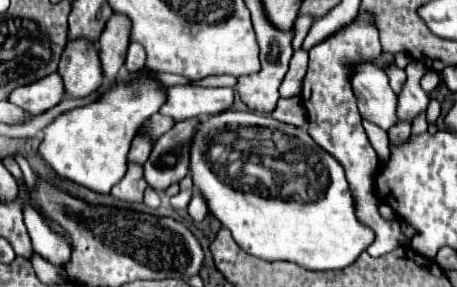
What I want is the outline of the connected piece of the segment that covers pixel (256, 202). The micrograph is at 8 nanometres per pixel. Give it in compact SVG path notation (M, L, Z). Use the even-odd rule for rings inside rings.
M224 111L214 117L202 117L198 133L194 137L190 149L190 171L194 179L194 187L200 189L204 199L208 201L210 213L232 231L234 241L250 255L268 261L292 261L304 269L312 271L330 271L330 269L344 269L352 265L362 251L366 251L374 241L374 231L360 223L356 217L356 203L352 199L350 185L344 177L342 165L322 151L304 129L296 129L292 125L282 125L272 117L262 117L258 113L242 113L242 111ZM240 127L262 127L262 129L278 129L280 133L298 139L304 147L310 147L322 157L322 167L328 173L328 185L318 201L292 201L292 199L266 199L258 193L244 193L230 185L226 185L210 167L206 159L208 143L226 129L240 129Z

